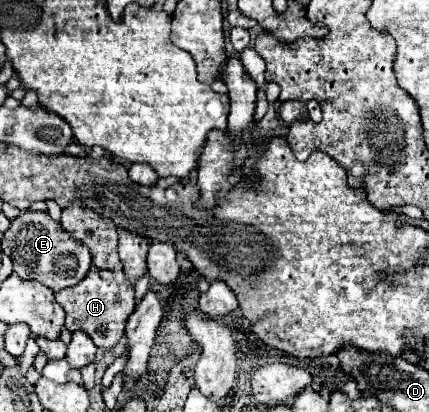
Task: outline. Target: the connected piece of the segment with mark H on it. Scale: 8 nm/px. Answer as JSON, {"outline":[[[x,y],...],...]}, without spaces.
{"outline":[[[90,269],[88,275],[78,285],[55,293],[55,299],[66,311],[66,329],[84,331],[94,341],[96,347],[106,349],[106,351],[112,351],[118,345],[118,341],[122,339],[126,319],[136,305],[134,287],[128,285],[128,281],[122,281],[122,279],[104,281],[104,279],[100,279],[96,269]]]}

